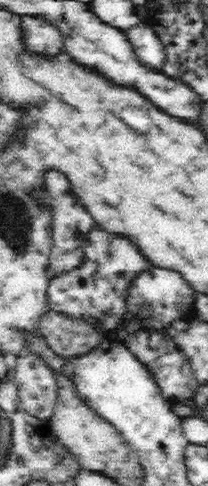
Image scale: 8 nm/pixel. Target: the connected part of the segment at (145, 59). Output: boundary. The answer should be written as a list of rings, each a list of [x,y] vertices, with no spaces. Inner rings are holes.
[[[145,21],[127,28],[124,33],[133,45],[133,52],[142,65],[147,68],[159,68],[162,65],[166,57],[163,43]]]

